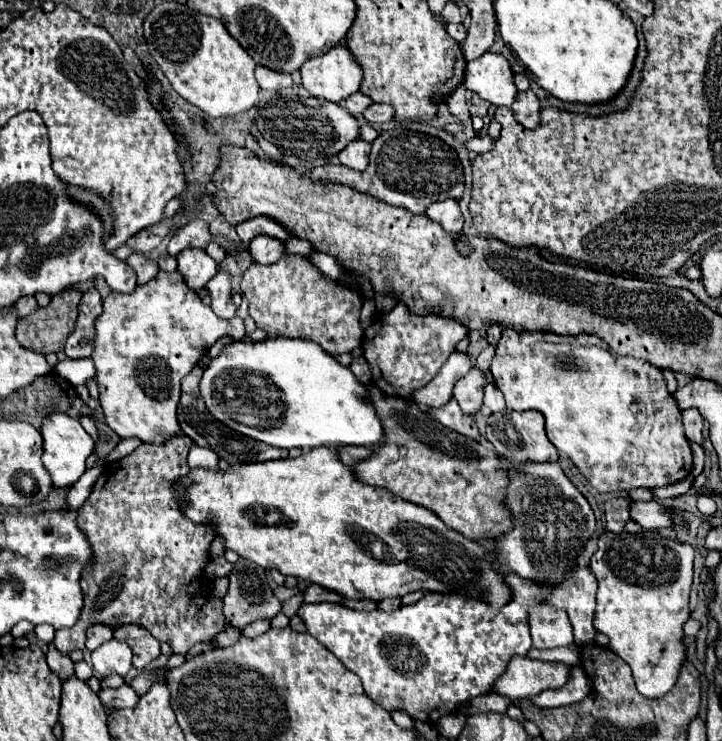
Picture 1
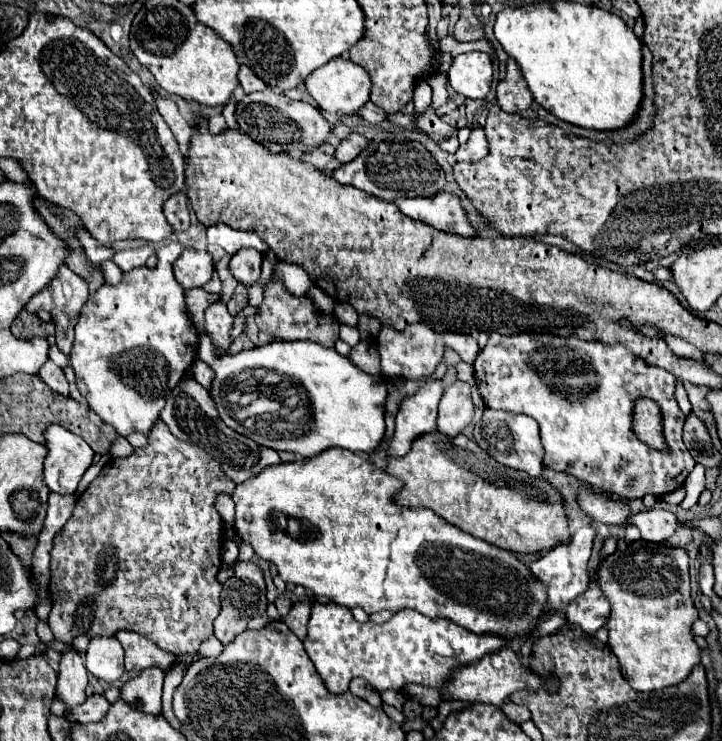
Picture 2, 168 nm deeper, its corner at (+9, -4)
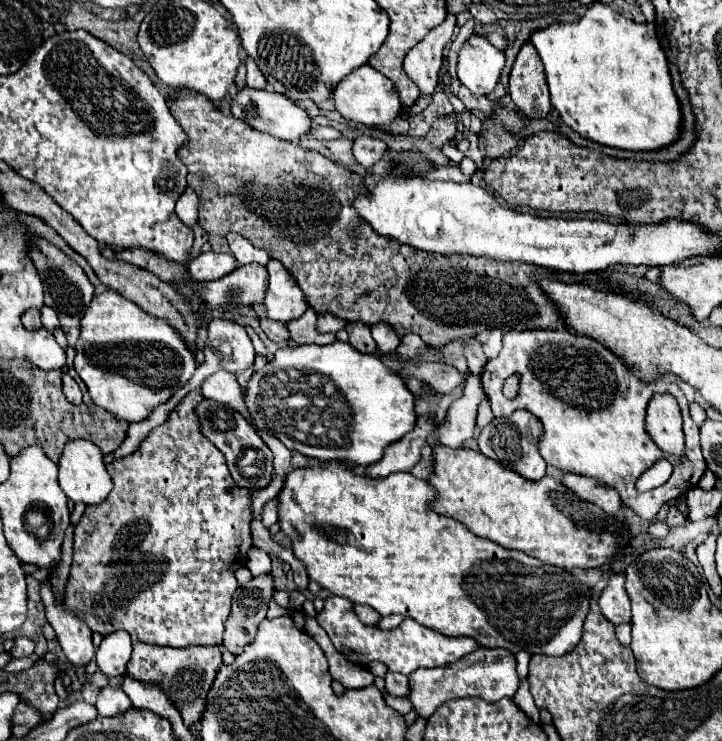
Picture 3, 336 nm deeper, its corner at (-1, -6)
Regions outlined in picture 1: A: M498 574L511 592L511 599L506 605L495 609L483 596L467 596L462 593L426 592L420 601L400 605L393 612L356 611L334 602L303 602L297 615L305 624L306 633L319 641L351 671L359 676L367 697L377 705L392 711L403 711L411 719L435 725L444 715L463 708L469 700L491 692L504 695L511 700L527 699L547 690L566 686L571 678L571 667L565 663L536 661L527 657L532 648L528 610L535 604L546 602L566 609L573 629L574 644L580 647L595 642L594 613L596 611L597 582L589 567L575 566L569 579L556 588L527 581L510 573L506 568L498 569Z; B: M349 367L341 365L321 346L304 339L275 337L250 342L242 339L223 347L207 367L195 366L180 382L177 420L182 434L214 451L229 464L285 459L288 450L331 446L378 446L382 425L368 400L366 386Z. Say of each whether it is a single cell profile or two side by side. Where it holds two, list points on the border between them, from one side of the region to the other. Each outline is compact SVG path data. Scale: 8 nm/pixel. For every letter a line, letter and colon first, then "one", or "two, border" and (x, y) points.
A: two, border (526, 656), (516, 654), (508, 662), (506, 669), (494, 683), (493, 691)
B: two, border (204, 368), (197, 387), (206, 410), (212, 416), (244, 436), (288, 449)

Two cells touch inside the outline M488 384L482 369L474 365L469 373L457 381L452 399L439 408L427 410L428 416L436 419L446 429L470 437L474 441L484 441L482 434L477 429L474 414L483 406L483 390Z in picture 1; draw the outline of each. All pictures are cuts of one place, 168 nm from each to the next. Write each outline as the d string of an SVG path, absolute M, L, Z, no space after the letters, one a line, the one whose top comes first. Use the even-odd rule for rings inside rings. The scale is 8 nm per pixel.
M474 365L469 373L457 381L452 398L456 399L463 413L476 414L483 406L483 390L488 384L482 369Z
M454 398L439 408L430 408L427 410L427 414L431 416L432 419L439 421L446 429L451 429L451 431L460 433L464 435L464 437L470 437L474 439L474 441L484 441L482 434L479 433L479 429L477 429L474 414L463 413L461 406L457 404Z

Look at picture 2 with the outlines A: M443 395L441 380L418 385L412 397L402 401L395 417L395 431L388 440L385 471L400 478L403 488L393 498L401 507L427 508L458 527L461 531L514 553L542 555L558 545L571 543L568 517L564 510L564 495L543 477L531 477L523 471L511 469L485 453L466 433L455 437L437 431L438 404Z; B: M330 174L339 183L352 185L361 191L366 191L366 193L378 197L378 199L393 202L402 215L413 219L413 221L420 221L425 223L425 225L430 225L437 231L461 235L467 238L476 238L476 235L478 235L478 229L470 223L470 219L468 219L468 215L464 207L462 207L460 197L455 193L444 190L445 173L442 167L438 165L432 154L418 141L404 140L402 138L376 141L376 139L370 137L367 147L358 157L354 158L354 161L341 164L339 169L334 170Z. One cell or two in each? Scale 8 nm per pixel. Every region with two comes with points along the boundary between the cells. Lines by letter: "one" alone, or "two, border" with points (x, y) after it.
A: two, border (436, 431), (425, 432), (416, 437), (405, 455), (398, 457), (387, 456)
B: two, border (443, 190), (435, 192), (431, 196), (401, 197), (393, 202)

